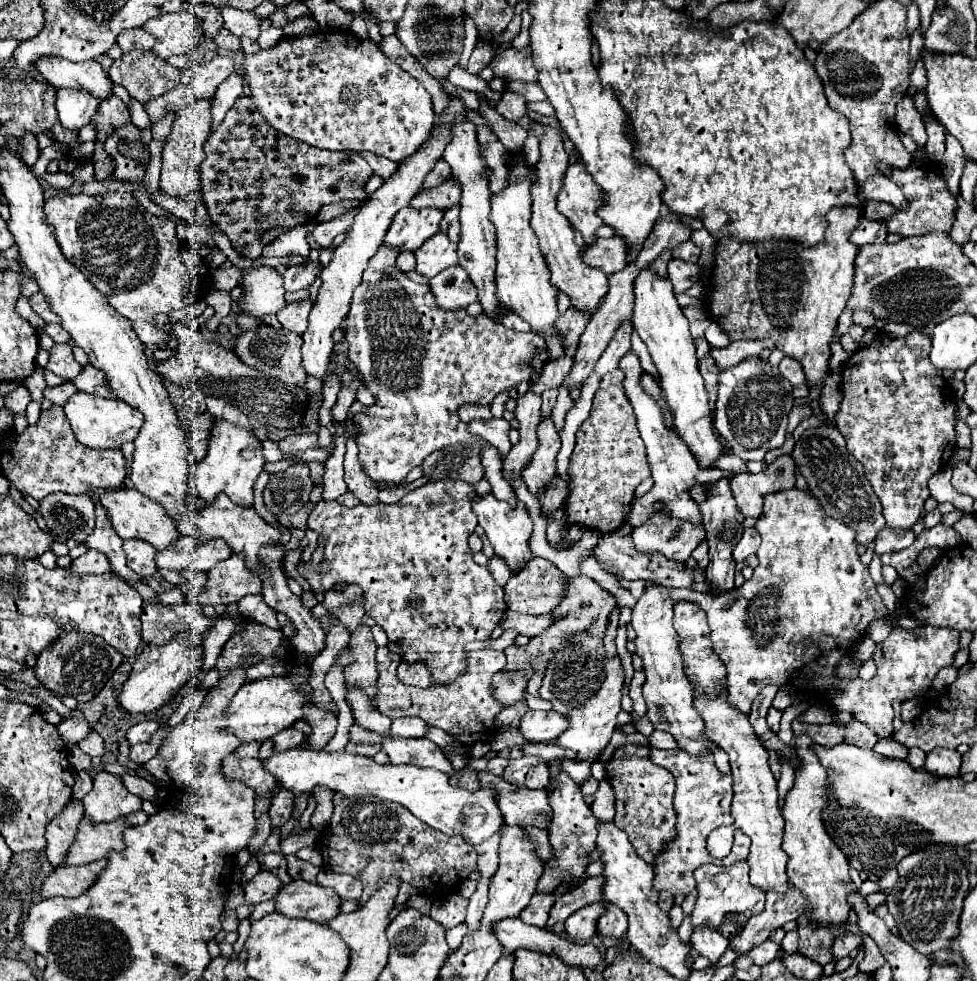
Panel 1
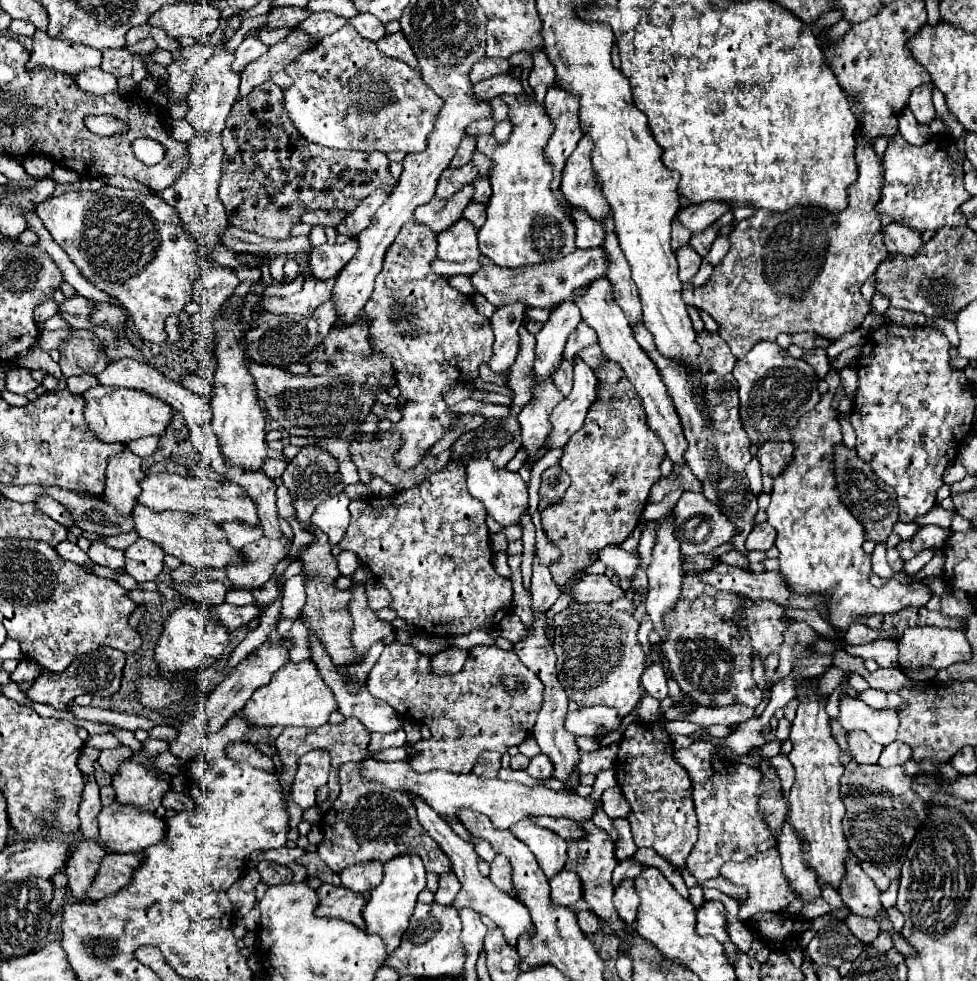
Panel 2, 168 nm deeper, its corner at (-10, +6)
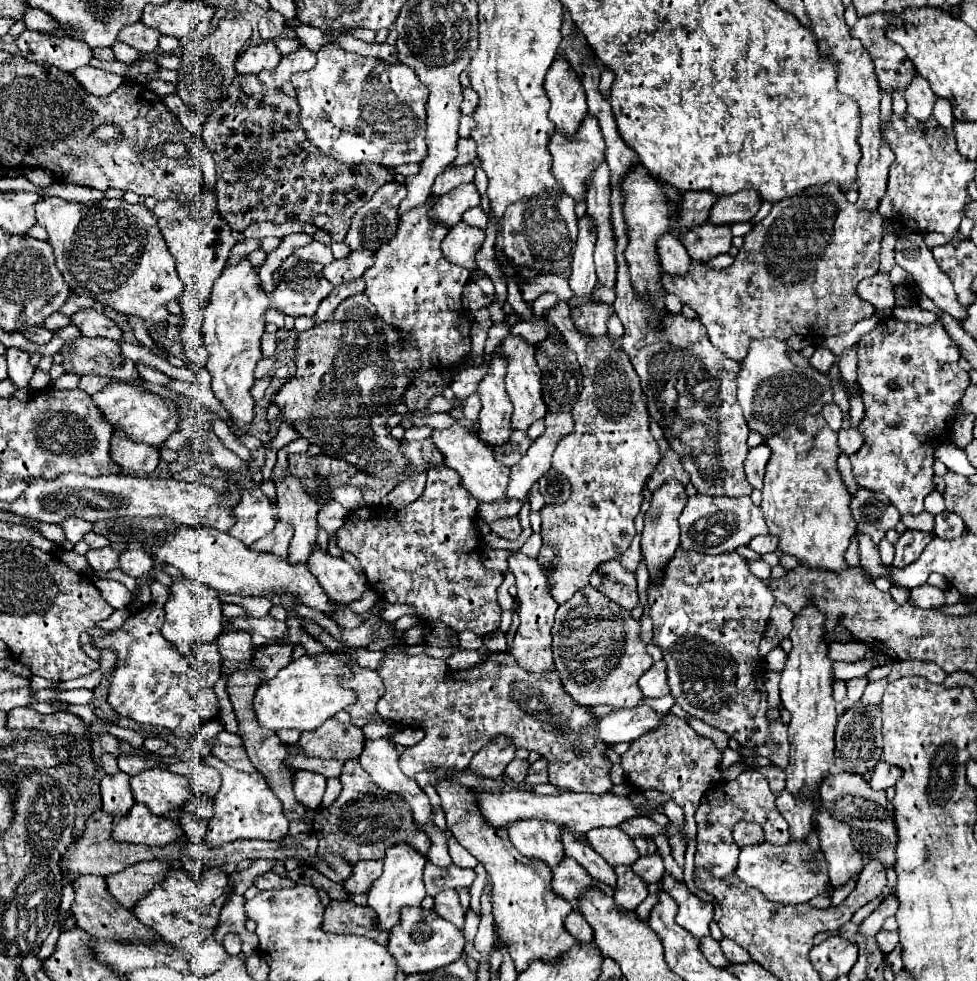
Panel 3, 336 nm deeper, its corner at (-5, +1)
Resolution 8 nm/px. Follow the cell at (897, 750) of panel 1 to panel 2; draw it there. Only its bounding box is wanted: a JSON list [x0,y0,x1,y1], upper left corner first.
[878,741,912,767]

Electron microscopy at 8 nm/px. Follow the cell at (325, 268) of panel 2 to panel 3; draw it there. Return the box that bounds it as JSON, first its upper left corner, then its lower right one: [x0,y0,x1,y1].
[323,250,373,284]

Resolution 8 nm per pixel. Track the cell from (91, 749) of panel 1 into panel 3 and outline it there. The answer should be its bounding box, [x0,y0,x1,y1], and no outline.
[99,770,135,816]

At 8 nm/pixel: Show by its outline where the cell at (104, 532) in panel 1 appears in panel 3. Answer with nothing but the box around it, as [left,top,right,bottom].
[111,432,159,476]

